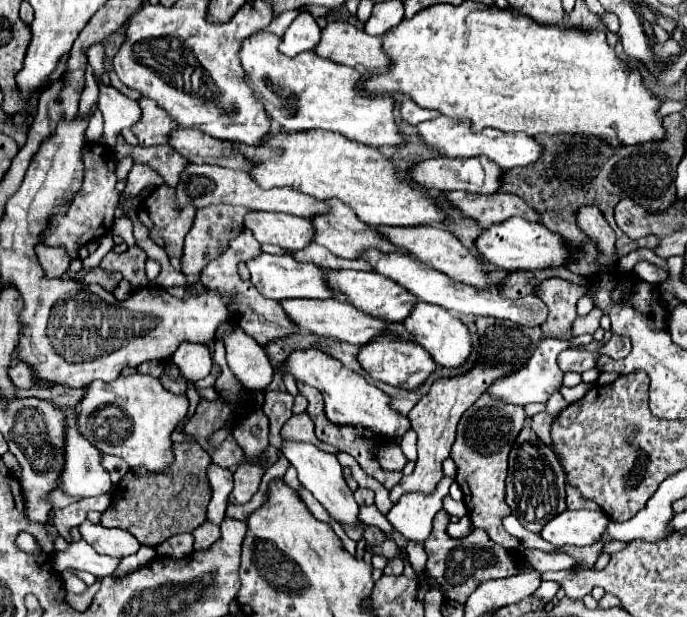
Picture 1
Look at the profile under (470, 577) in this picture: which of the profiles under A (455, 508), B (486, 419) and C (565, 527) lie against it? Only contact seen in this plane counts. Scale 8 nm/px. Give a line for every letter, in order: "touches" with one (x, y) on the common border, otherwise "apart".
A: touches (447, 511)
B: touches (494, 540)
C: apart

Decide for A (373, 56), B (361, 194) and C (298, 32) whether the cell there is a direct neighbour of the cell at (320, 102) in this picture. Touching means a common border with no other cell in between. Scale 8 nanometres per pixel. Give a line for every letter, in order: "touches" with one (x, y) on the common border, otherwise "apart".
A: touches (336, 62)
B: touches (333, 132)
C: touches (293, 55)

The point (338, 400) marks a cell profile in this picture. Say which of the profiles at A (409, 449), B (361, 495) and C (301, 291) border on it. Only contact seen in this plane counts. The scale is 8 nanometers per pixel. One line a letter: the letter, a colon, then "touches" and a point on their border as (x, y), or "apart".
A: touches (404, 433)
B: apart
C: apart

